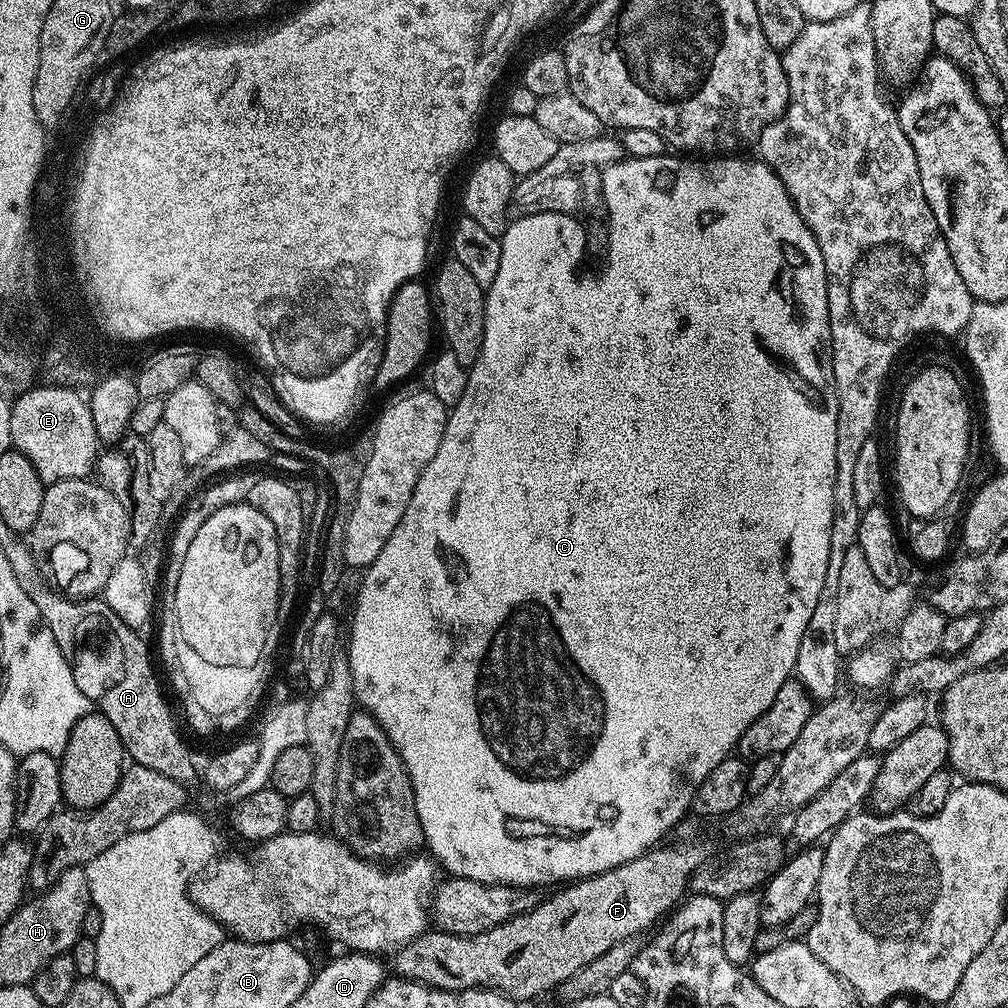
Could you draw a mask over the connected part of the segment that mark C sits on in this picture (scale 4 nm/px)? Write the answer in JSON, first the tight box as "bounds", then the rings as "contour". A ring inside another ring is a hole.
{"bounds":[346,154,838,890],"contour":[[[665,154],[665,155],[663,155],[663,156],[659,156],[659,157],[658,157],[658,158],[638,158],[638,159],[637,159],[637,160],[633,160],[633,159],[631,159],[631,158],[623,158],[623,159],[620,159],[620,160],[619,160],[619,161],[617,161],[617,163],[616,163],[616,164],[612,164],[612,165],[610,165],[610,166],[609,166],[609,168],[607,168],[607,169],[605,169],[605,170],[604,170],[604,172],[603,172],[603,176],[602,176],[602,178],[601,178],[601,182],[600,182],[600,188],[601,188],[601,189],[602,189],[602,193],[603,193],[603,192],[604,192],[604,204],[605,204],[605,206],[606,206],[606,207],[608,207],[608,224],[606,224],[606,231],[607,231],[607,234],[608,234],[608,249],[607,249],[607,253],[606,253],[606,259],[605,259],[605,260],[604,260],[604,261],[603,261],[603,263],[604,263],[604,262],[605,262],[605,264],[604,264],[604,269],[602,269],[602,270],[601,270],[601,272],[600,272],[600,276],[596,276],[596,277],[594,277],[594,278],[593,278],[593,280],[580,280],[580,263],[582,263],[582,262],[583,262],[583,260],[584,260],[584,258],[585,258],[585,259],[586,259],[586,249],[585,249],[585,237],[586,237],[586,230],[584,230],[584,228],[583,228],[583,226],[582,226],[582,225],[580,225],[580,224],[579,224],[579,222],[578,222],[578,221],[576,221],[576,220],[575,220],[575,219],[576,219],[576,218],[577,218],[577,217],[576,217],[576,216],[575,216],[575,215],[572,215],[572,214],[566,214],[566,213],[554,213],[554,212],[529,212],[529,213],[527,213],[527,214],[525,214],[525,215],[523,215],[523,216],[517,216],[517,217],[515,217],[515,219],[513,219],[513,220],[512,220],[512,221],[511,221],[511,223],[509,223],[509,225],[508,225],[508,227],[507,227],[507,228],[506,228],[506,230],[505,230],[505,232],[504,232],[504,235],[503,235],[503,236],[501,236],[501,237],[499,237],[499,241],[500,241],[500,244],[501,244],[501,265],[500,265],[500,267],[499,267],[499,269],[498,269],[498,274],[497,274],[497,275],[495,275],[495,277],[494,277],[494,282],[493,282],[493,284],[492,284],[492,285],[490,285],[490,286],[489,286],[489,287],[488,287],[488,288],[487,288],[487,289],[486,289],[486,295],[485,295],[485,297],[484,297],[484,337],[483,337],[483,338],[482,338],[482,350],[481,350],[481,351],[480,351],[480,353],[479,353],[479,354],[478,354],[478,358],[477,358],[477,359],[476,359],[476,361],[474,361],[474,363],[473,363],[473,364],[471,364],[471,365],[470,365],[470,367],[469,367],[469,368],[468,368],[468,369],[467,369],[467,371],[468,371],[468,381],[467,381],[467,382],[466,382],[466,390],[465,390],[465,393],[464,393],[464,394],[463,394],[463,395],[462,395],[462,398],[460,398],[460,399],[458,399],[458,402],[457,402],[457,404],[456,404],[456,405],[454,405],[454,406],[452,406],[452,407],[451,407],[451,408],[450,408],[450,411],[449,411],[449,414],[448,414],[448,421],[447,421],[447,422],[446,422],[446,426],[445,426],[445,427],[444,427],[444,433],[443,433],[443,434],[442,434],[442,442],[438,442],[438,454],[434,454],[434,458],[430,458],[430,462],[429,462],[429,463],[428,463],[428,465],[427,465],[427,466],[426,466],[426,470],[422,470],[422,474],[421,474],[421,475],[420,475],[420,477],[419,477],[419,478],[418,478],[418,486],[414,486],[414,494],[410,494],[410,502],[409,502],[409,503],[408,503],[408,505],[407,505],[407,506],[406,506],[406,514],[402,514],[402,522],[398,522],[398,526],[394,526],[394,534],[390,534],[390,538],[386,538],[386,546],[382,546],[382,550],[381,550],[381,552],[380,552],[380,553],[378,553],[378,558],[374,558],[374,562],[373,562],[373,563],[372,563],[372,564],[371,564],[371,566],[370,566],[370,567],[368,567],[368,568],[366,568],[366,569],[363,569],[363,572],[362,572],[362,575],[361,575],[361,576],[364,576],[364,577],[362,577],[362,578],[361,578],[361,580],[360,580],[360,589],[358,589],[358,590],[357,590],[357,592],[356,592],[356,609],[354,609],[354,610],[353,610],[353,612],[352,612],[352,633],[350,633],[350,634],[349,634],[349,636],[348,636],[348,633],[347,633],[347,636],[346,636],[346,655],[347,655],[347,658],[348,658],[348,665],[349,665],[349,666],[350,666],[350,674],[351,674],[351,675],[352,675],[352,681],[353,681],[353,682],[354,682],[354,694],[355,694],[355,695],[356,695],[356,704],[357,704],[357,705],[359,705],[359,707],[360,707],[360,708],[361,708],[361,709],[363,709],[363,711],[366,711],[366,712],[369,712],[369,714],[370,714],[370,715],[371,715],[371,716],[372,716],[372,717],[373,717],[373,718],[374,718],[374,719],[375,719],[375,720],[377,720],[377,722],[378,722],[378,723],[379,723],[379,724],[380,724],[380,725],[381,725],[381,726],[382,726],[382,730],[383,730],[383,731],[384,731],[384,733],[385,733],[385,734],[386,734],[386,735],[387,735],[387,736],[388,736],[388,737],[389,737],[389,738],[390,738],[390,742],[391,742],[391,743],[392,743],[392,745],[393,745],[393,746],[394,746],[394,750],[395,750],[395,751],[396,751],[396,753],[398,753],[398,754],[399,754],[399,756],[400,756],[400,757],[401,757],[401,758],[402,758],[402,762],[403,762],[403,763],[404,763],[404,769],[406,769],[406,770],[407,770],[407,771],[408,771],[408,777],[409,777],[409,778],[410,778],[410,782],[411,782],[411,783],[412,783],[412,789],[413,789],[413,790],[414,790],[414,802],[415,802],[415,803],[416,803],[416,809],[417,809],[417,810],[418,810],[418,818],[419,818],[419,819],[420,819],[420,825],[421,825],[421,826],[422,826],[422,834],[423,834],[423,835],[424,835],[424,844],[425,844],[425,845],[426,845],[426,848],[427,848],[427,851],[428,851],[428,852],[429,852],[429,853],[430,853],[430,855],[431,855],[431,857],[432,857],[432,859],[433,859],[433,860],[435,860],[435,861],[436,861],[436,863],[437,863],[437,865],[439,865],[439,867],[440,867],[440,868],[441,868],[441,869],[443,869],[443,871],[444,871],[444,868],[445,868],[445,870],[446,870],[446,871],[448,871],[448,872],[445,872],[445,873],[447,873],[447,875],[448,875],[448,876],[449,876],[449,877],[452,877],[452,878],[455,878],[455,877],[457,877],[457,876],[461,876],[461,877],[462,877],[462,878],[466,878],[466,879],[467,879],[467,880],[473,880],[473,881],[474,881],[474,882],[482,882],[482,883],[483,883],[483,884],[509,884],[509,885],[510,885],[510,886],[514,886],[514,887],[515,887],[515,888],[531,888],[531,889],[533,889],[533,890],[540,890],[540,887],[542,887],[542,886],[543,886],[543,884],[556,884],[556,885],[552,885],[552,886],[560,886],[560,885],[563,885],[563,884],[564,884],[564,883],[565,883],[565,882],[575,882],[575,881],[577,881],[577,880],[585,880],[585,879],[586,879],[586,877],[588,877],[588,876],[597,876],[597,875],[598,875],[598,874],[602,874],[602,873],[603,873],[603,872],[608,872],[608,871],[610,871],[610,869],[611,869],[611,868],[617,868],[617,867],[618,867],[618,866],[619,866],[619,865],[620,865],[620,864],[625,864],[625,863],[626,863],[626,862],[630,862],[630,861],[631,861],[631,860],[633,860],[633,859],[634,859],[634,858],[638,858],[638,857],[639,857],[639,856],[642,856],[642,855],[644,855],[644,853],[645,853],[645,852],[647,852],[647,851],[649,851],[649,850],[651,850],[651,849],[653,849],[653,848],[655,848],[655,847],[657,847],[657,845],[659,845],[659,844],[660,844],[660,843],[661,843],[661,841],[663,841],[663,840],[660,840],[660,839],[662,839],[662,838],[663,838],[663,836],[664,836],[664,835],[666,835],[666,834],[667,834],[667,832],[669,832],[669,833],[671,833],[671,832],[672,832],[672,831],[673,831],[673,829],[675,829],[675,827],[676,827],[676,825],[677,825],[677,824],[679,824],[679,823],[681,823],[681,821],[683,821],[683,820],[684,820],[684,819],[685,819],[685,817],[687,817],[687,816],[688,816],[688,815],[689,815],[689,812],[690,812],[690,809],[691,809],[691,807],[692,807],[692,799],[693,799],[693,798],[694,798],[694,794],[695,794],[695,793],[696,793],[696,791],[697,791],[697,790],[698,790],[698,786],[702,786],[702,782],[703,782],[703,781],[704,781],[704,779],[705,779],[705,778],[706,778],[706,774],[710,774],[710,770],[714,770],[714,766],[718,766],[718,762],[722,762],[722,761],[723,761],[723,760],[724,760],[724,759],[725,759],[725,758],[727,758],[727,756],[731,756],[731,755],[733,755],[733,753],[735,753],[735,752],[736,752],[736,751],[737,751],[737,748],[738,748],[738,745],[739,745],[739,742],[740,742],[740,739],[741,739],[741,738],[742,738],[742,734],[743,734],[743,733],[744,733],[744,731],[745,731],[745,730],[746,730],[746,726],[750,726],[750,722],[754,722],[754,721],[755,721],[755,720],[757,720],[757,718],[758,718],[758,717],[759,717],[759,716],[761,716],[761,715],[762,715],[762,713],[763,713],[763,712],[764,712],[764,711],[766,711],[766,709],[767,709],[767,708],[769,708],[769,707],[770,707],[770,705],[771,705],[771,704],[772,704],[772,703],[773,703],[773,702],[774,702],[774,697],[776,697],[776,695],[778,695],[778,690],[782,690],[782,686],[783,686],[783,685],[784,685],[784,683],[786,683],[786,682],[787,682],[787,681],[788,681],[788,680],[790,680],[790,679],[793,679],[793,676],[794,676],[794,673],[795,673],[795,671],[796,671],[796,659],[797,659],[797,658],[798,658],[798,646],[802,646],[802,634],[803,634],[803,633],[804,633],[804,631],[806,631],[806,622],[810,622],[810,614],[814,614],[814,606],[815,606],[815,604],[817,604],[817,603],[818,603],[818,594],[822,594],[822,582],[826,582],[826,562],[830,562],[830,522],[831,522],[831,521],[832,521],[832,519],[833,519],[833,518],[834,518],[834,482],[835,482],[835,481],[836,481],[836,463],[835,463],[835,462],[834,462],[834,453],[835,453],[835,450],[836,450],[836,447],[838,447],[838,394],[837,394],[837,393],[836,393],[836,383],[835,383],[835,382],[834,382],[834,366],[833,366],[833,365],[832,365],[832,335],[831,335],[831,334],[830,334],[830,314],[829,314],[829,313],[828,313],[828,275],[827,275],[827,274],[826,274],[826,264],[825,264],[825,262],[824,262],[824,259],[823,259],[823,258],[822,258],[822,250],[821,250],[821,249],[820,249],[820,247],[819,247],[819,246],[818,246],[818,242],[817,242],[817,241],[816,241],[816,239],[815,239],[815,238],[814,238],[814,234],[813,234],[813,233],[812,233],[812,232],[811,232],[811,231],[810,231],[810,230],[809,230],[809,228],[808,228],[808,227],[807,227],[807,226],[806,226],[806,222],[804,222],[804,221],[803,221],[803,220],[802,220],[802,214],[798,214],[798,210],[797,210],[797,209],[796,209],[796,207],[795,207],[795,206],[794,206],[794,202],[793,202],[793,201],[792,201],[792,199],[791,199],[791,198],[790,198],[790,194],[789,194],[789,193],[788,193],[788,191],[787,191],[787,190],[786,190],[786,186],[785,186],[785,185],[784,185],[784,183],[783,183],[783,182],[782,182],[782,178],[778,178],[778,174],[774,174],[774,170],[773,170],[773,169],[772,169],[772,168],[771,168],[771,166],[769,166],[769,165],[768,165],[768,164],[766,164],[766,163],[764,163],[764,161],[763,161],[763,160],[761,160],[761,159],[759,159],[759,158],[753,158],[753,160],[743,160],[743,158],[742,158],[742,157],[743,157],[743,155],[740,155],[740,154],[724,154],[724,155],[721,155],[721,156],[720,156],[720,157],[719,157],[719,158],[685,158],[685,157],[684,157],[684,156],[683,156],[683,155],[680,155],[680,154],[672,154],[672,155],[676,155],[676,156],[671,156],[671,154]]]}

